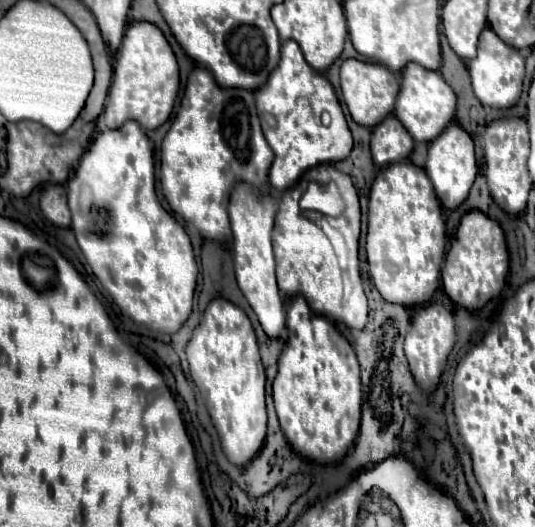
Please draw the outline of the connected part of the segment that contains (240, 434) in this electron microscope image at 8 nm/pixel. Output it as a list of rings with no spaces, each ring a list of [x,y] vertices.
[[[225,298],[211,300],[203,312],[201,324],[193,330],[187,344],[187,360],[191,378],[221,436],[225,456],[233,464],[243,466],[253,454],[257,454],[267,430],[265,368],[247,314]]]

